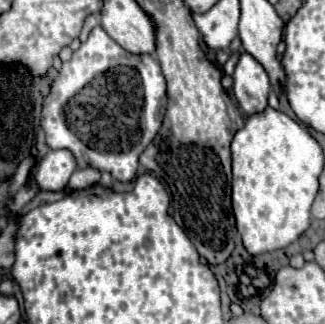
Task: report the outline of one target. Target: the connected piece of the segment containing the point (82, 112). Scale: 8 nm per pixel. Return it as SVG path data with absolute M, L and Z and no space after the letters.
M93 28L87 42L81 44L69 62L63 62L63 68L57 80L51 84L51 92L43 102L43 120L41 126L47 136L49 148L67 148L75 154L79 168L93 166L101 172L109 172L115 180L127 182L137 176L139 154L155 138L163 114L165 114L167 94L165 78L161 74L159 62L151 54L131 54L123 50L105 30Z

